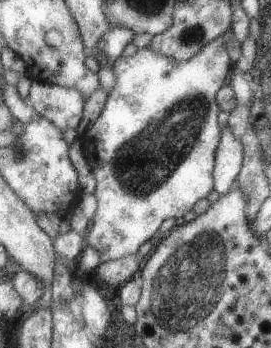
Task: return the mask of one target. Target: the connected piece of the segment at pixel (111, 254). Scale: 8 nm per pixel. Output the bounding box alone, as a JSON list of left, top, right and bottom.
[83,34,234,262]

